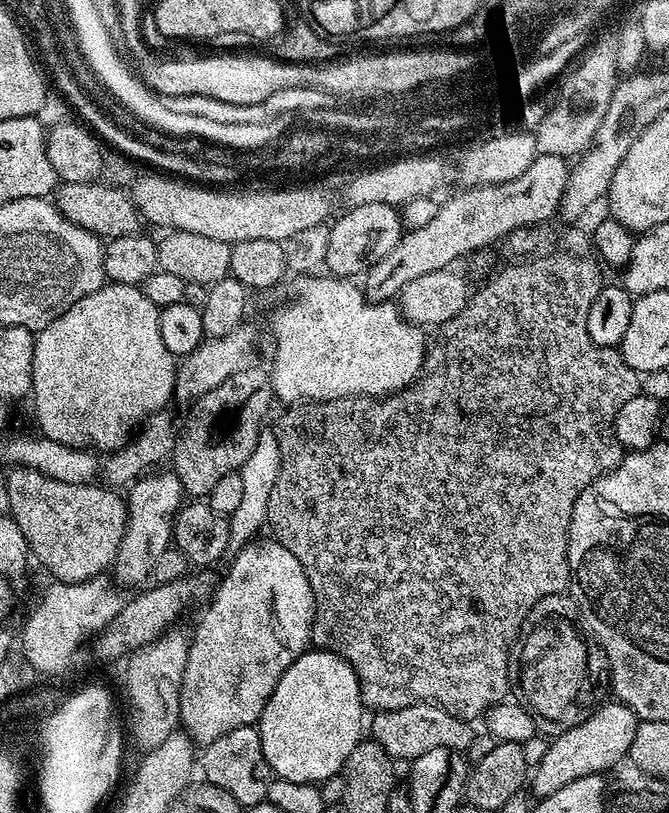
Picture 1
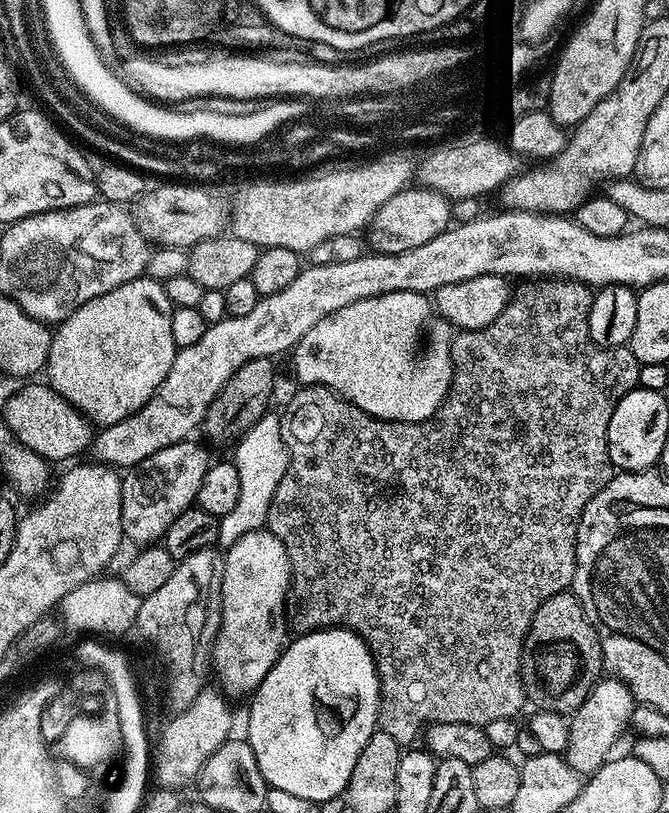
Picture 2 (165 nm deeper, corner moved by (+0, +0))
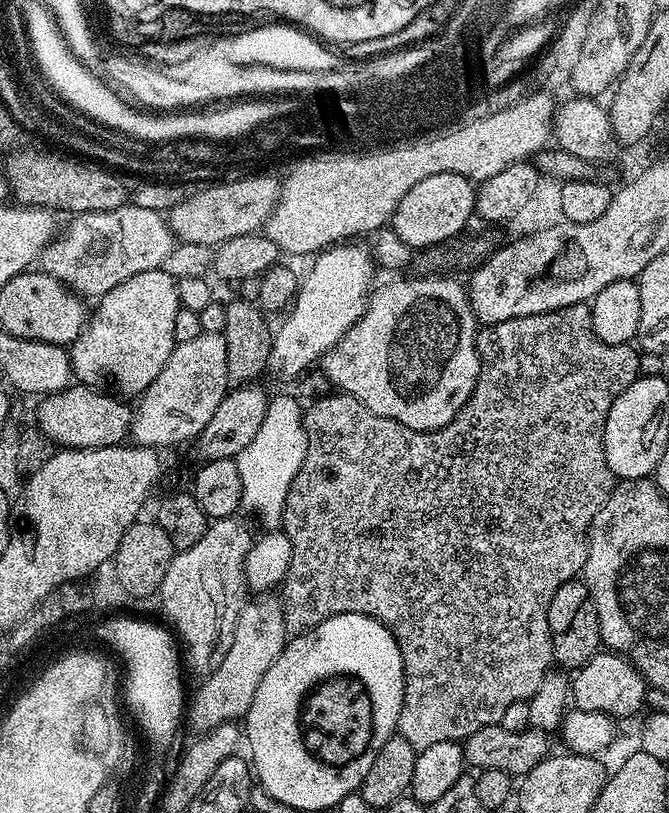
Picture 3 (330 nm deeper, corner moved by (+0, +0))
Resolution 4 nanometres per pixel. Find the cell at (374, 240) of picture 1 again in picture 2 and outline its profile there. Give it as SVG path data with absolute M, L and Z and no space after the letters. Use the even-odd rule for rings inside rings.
M411 186L402 189L394 198L390 198L373 215L366 227L366 244L372 252L381 252L382 254L402 254L402 250L414 250L414 246L423 246L425 242L430 242L430 238L438 238L450 227L452 220L452 204L448 197L440 192L434 192L429 188Z

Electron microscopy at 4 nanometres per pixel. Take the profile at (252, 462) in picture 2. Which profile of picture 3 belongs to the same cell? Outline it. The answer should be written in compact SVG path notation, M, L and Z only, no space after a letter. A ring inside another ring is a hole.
M273 395L268 401L266 416L258 426L250 444L235 457L238 475L242 477L241 509L253 512L268 530L281 527L286 506L286 494L294 474L302 466L308 453L308 439L304 429L304 408L292 396Z

